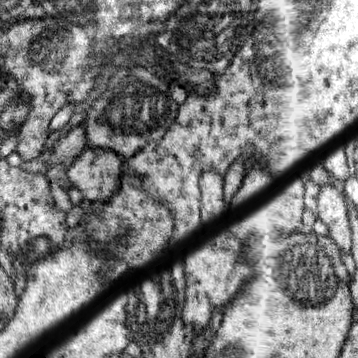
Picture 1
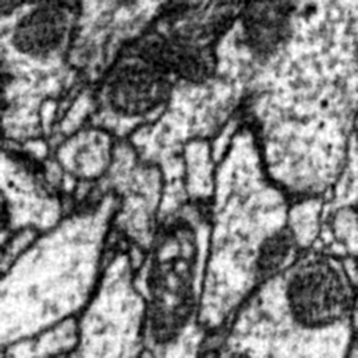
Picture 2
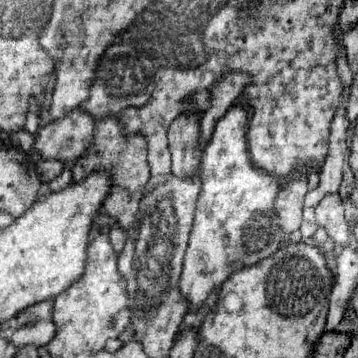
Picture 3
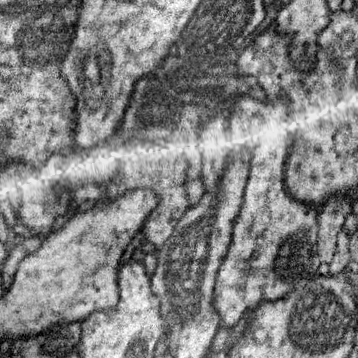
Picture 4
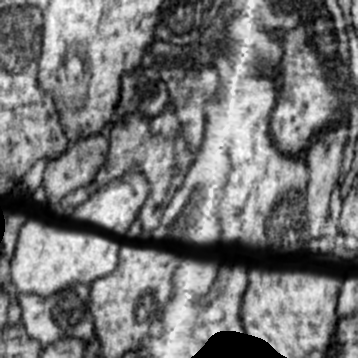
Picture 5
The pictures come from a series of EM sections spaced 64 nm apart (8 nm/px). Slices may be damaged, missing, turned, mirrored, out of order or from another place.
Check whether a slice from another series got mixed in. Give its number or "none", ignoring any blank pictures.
none

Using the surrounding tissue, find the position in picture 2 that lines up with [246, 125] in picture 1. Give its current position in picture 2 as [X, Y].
[232, 98]

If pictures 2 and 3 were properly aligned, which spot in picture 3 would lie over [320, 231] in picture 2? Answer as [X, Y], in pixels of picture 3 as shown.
[300, 221]

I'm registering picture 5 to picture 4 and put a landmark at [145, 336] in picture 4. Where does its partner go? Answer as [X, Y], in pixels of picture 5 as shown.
[153, 291]

